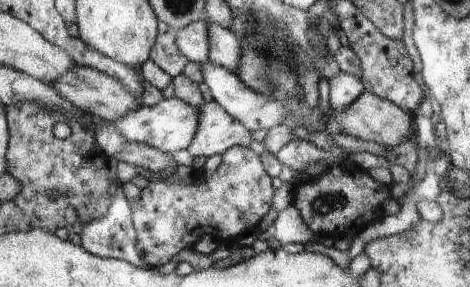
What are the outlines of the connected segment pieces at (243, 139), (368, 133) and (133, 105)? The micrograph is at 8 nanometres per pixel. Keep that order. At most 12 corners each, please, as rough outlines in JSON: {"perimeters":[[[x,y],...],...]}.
{"perimeters":[[[216,101],[203,103],[187,151],[194,158],[249,147],[252,131]],[[368,90],[332,118],[380,145],[414,139],[414,114]],[[74,68],[49,85],[111,123],[142,106],[120,80]]]}

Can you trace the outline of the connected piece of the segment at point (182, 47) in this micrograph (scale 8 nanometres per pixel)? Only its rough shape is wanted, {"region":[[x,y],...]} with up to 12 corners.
{"region":[[196,21],[176,32],[188,61],[209,61],[208,23]]}

